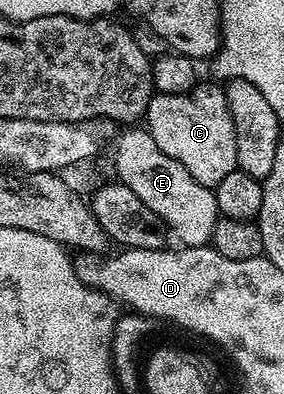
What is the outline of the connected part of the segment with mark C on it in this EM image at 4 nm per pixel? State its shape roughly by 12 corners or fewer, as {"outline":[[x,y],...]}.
{"outline":[[222,84],[155,93],[150,144],[214,187],[239,167]]}

